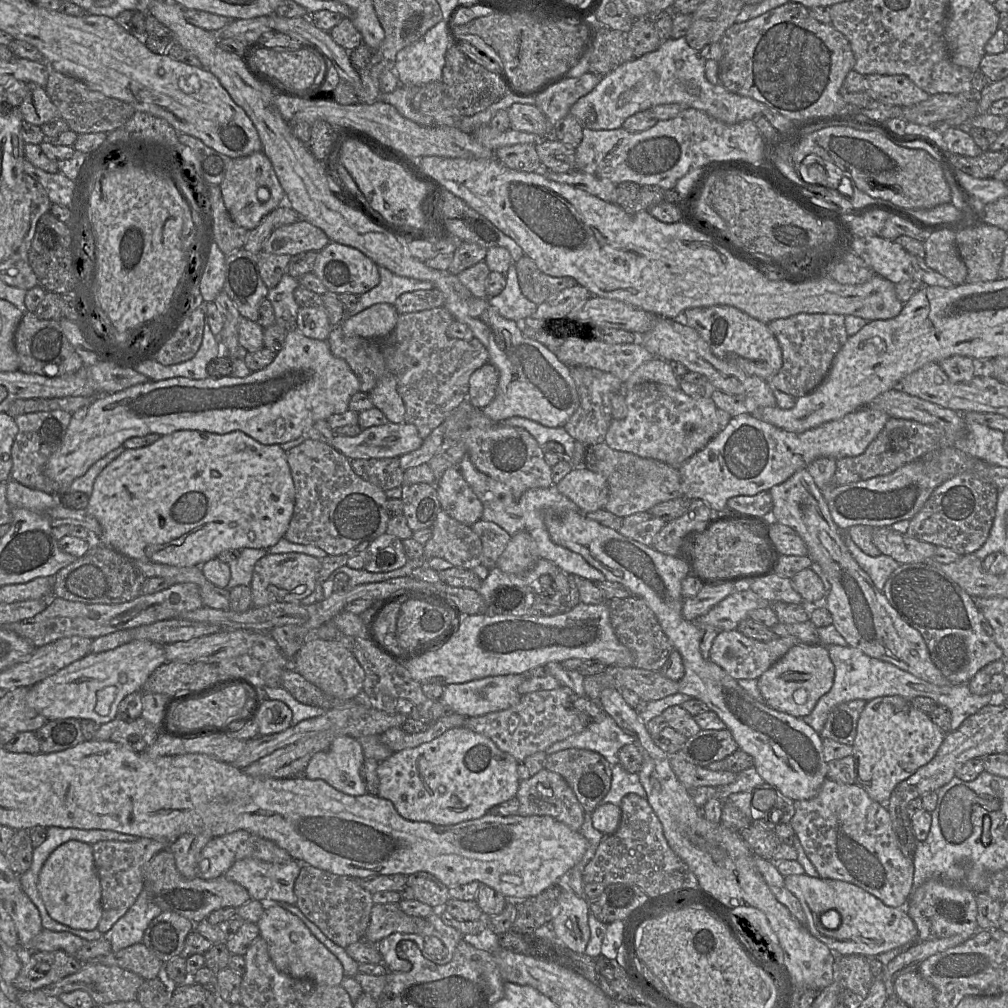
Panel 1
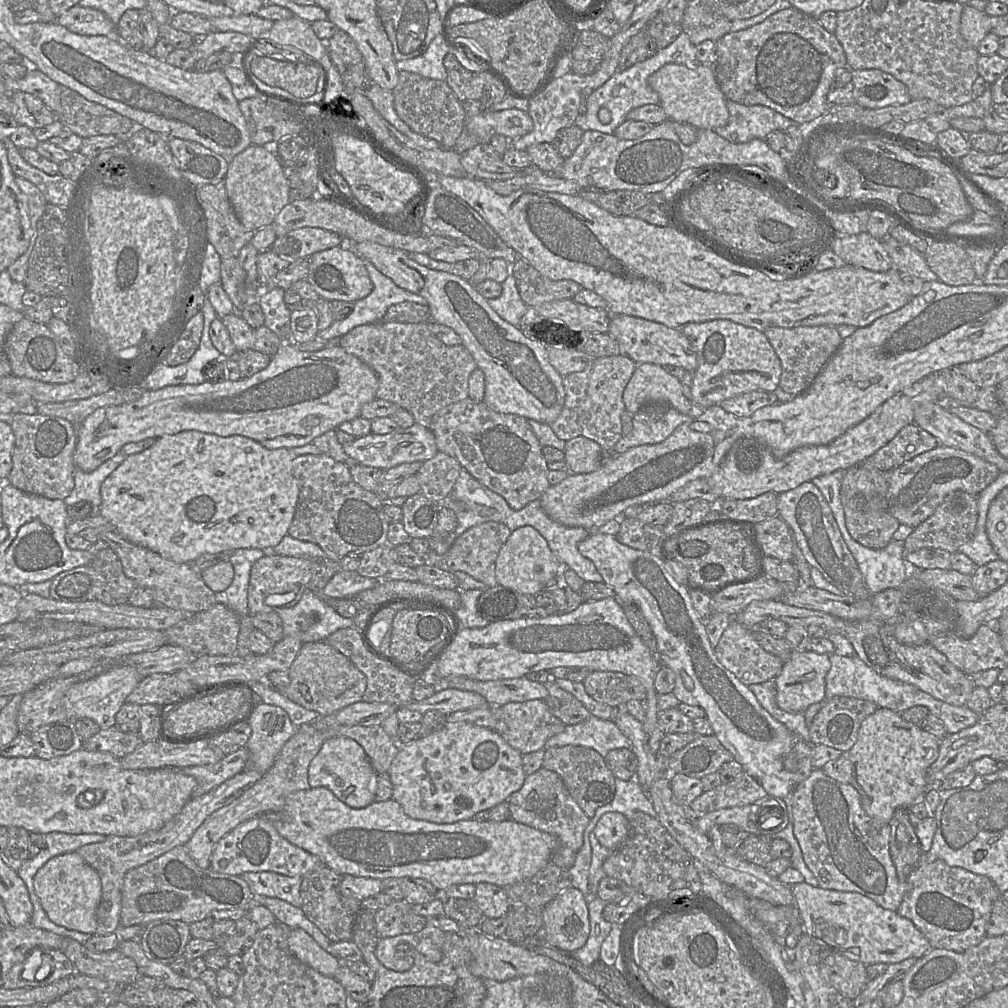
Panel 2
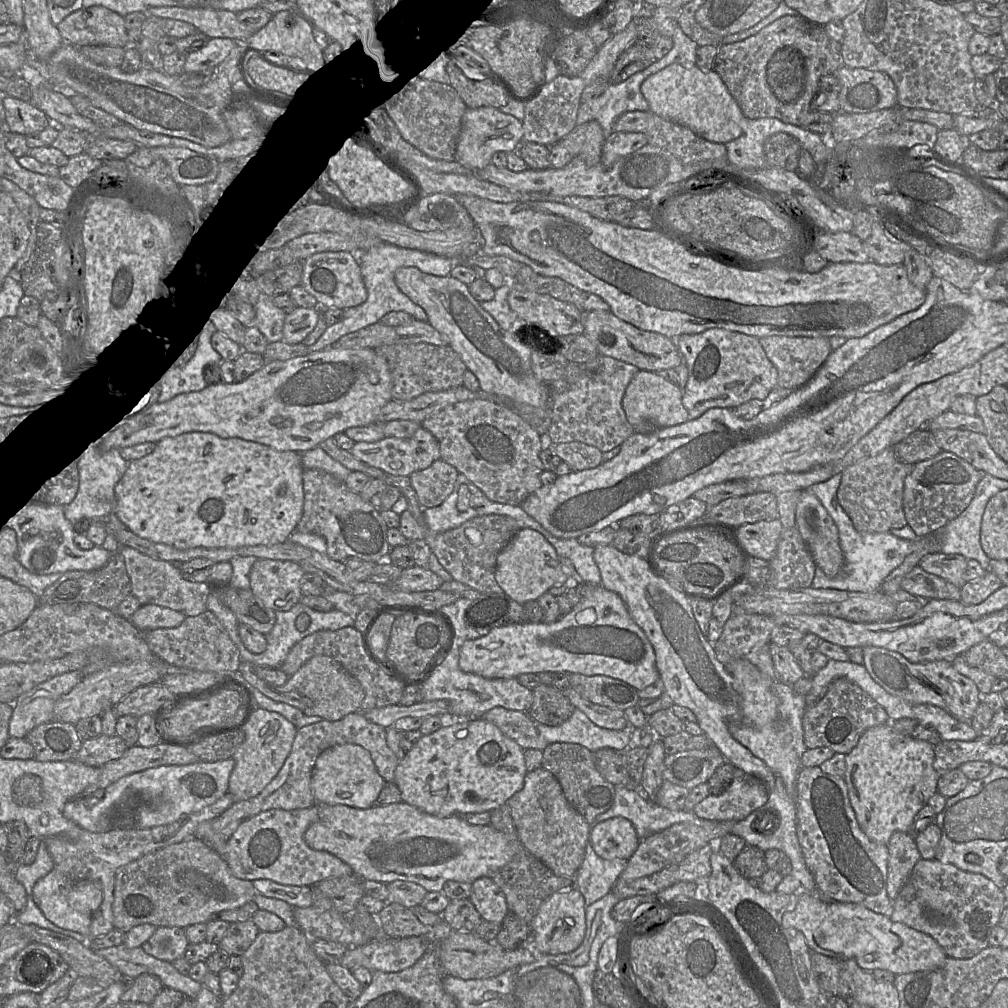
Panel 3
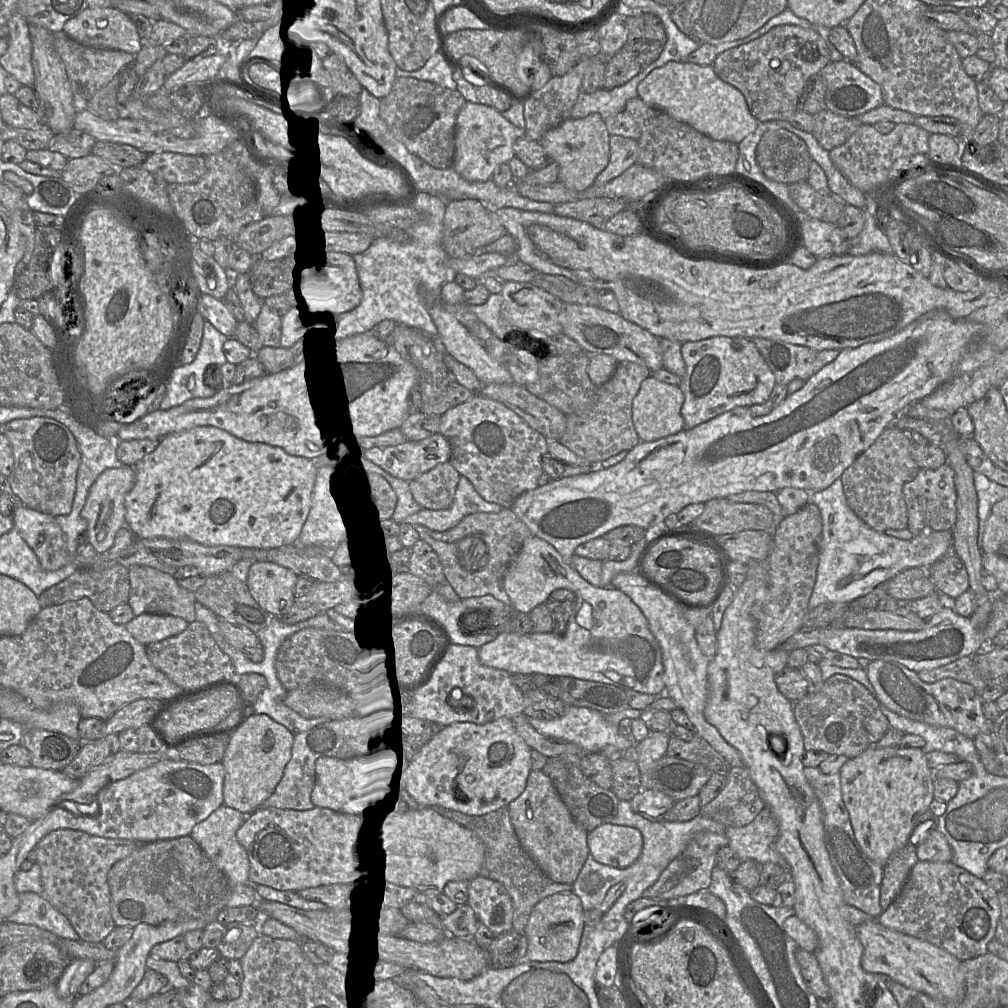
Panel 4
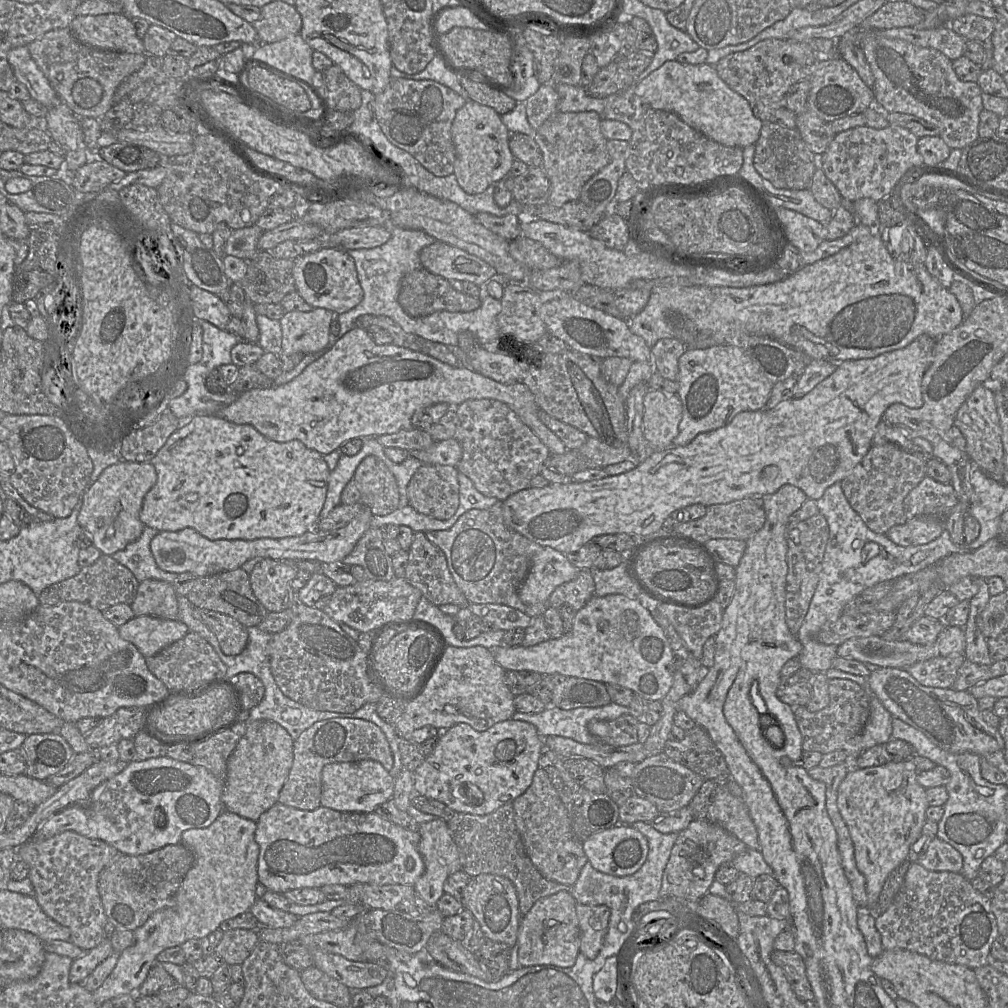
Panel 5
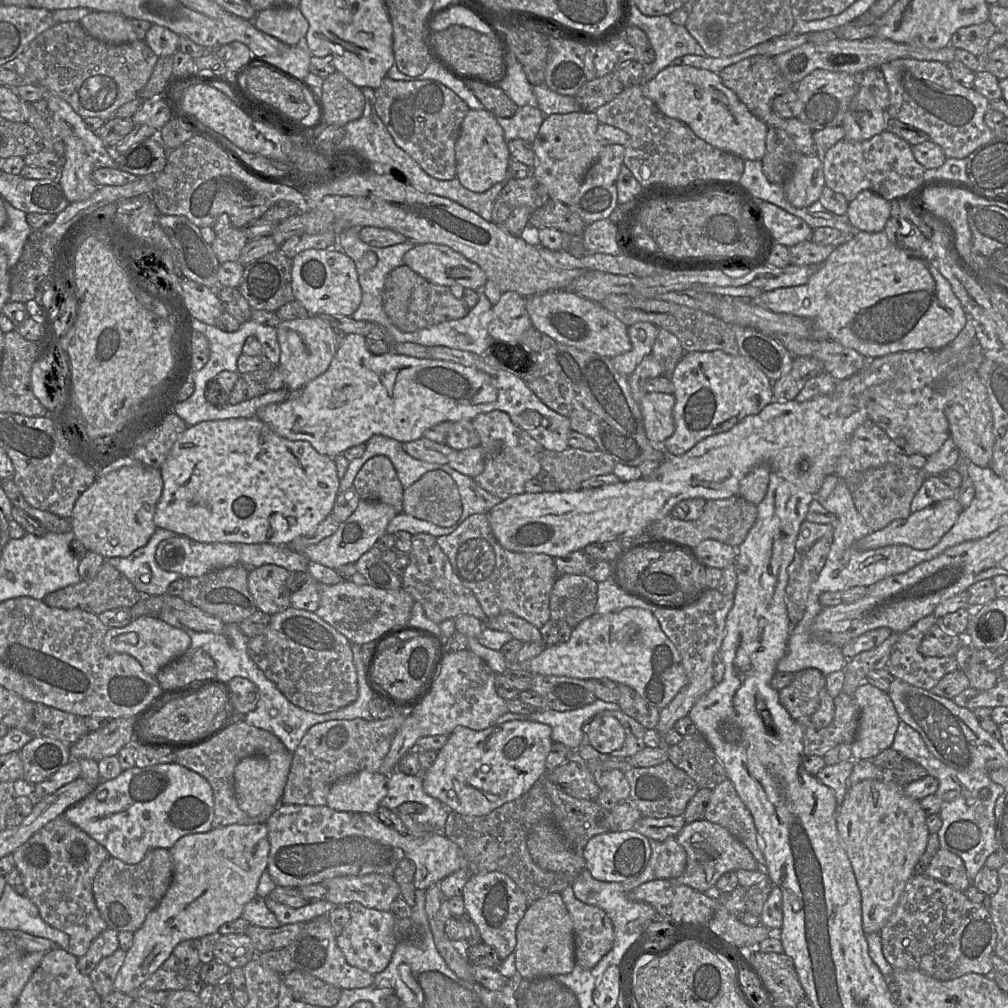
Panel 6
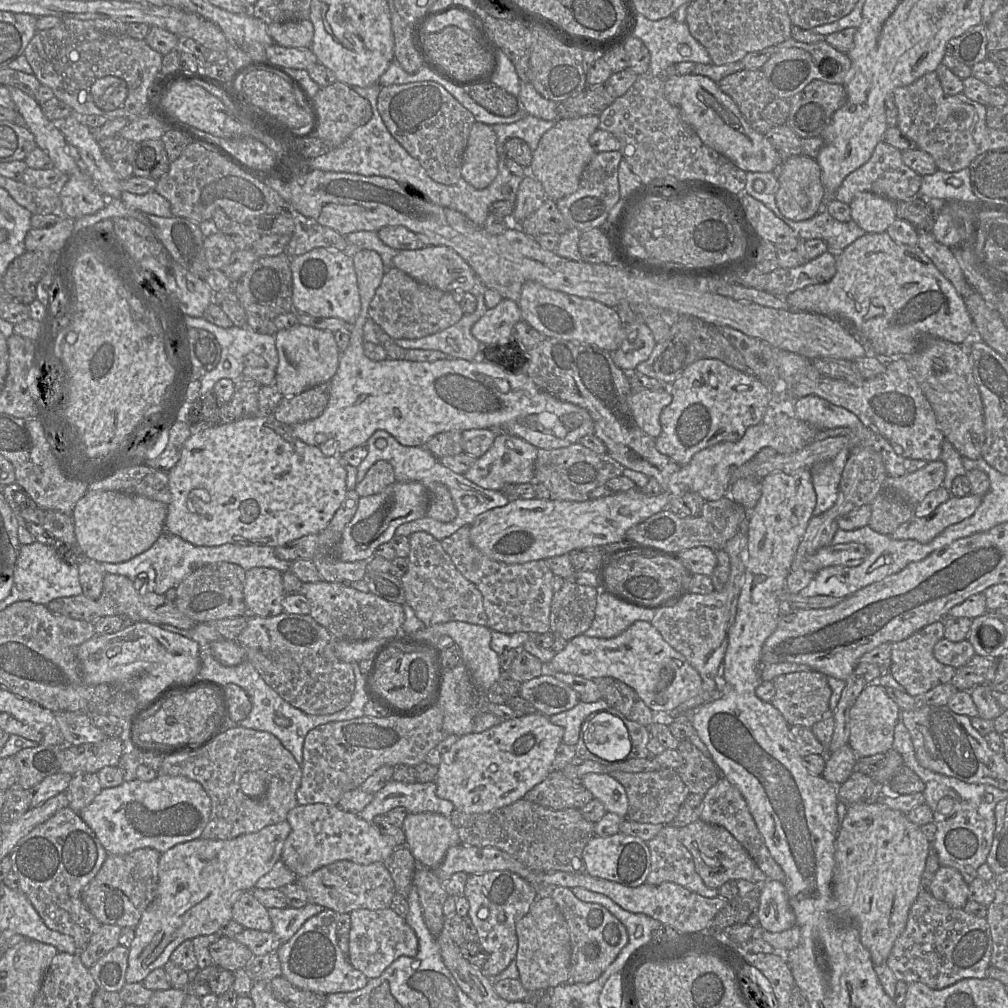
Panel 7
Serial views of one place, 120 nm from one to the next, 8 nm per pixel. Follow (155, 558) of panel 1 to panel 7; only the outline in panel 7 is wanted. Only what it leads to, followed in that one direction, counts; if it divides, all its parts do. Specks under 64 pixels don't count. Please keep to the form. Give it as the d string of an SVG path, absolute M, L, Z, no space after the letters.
M274 416L245 417L234 422L195 429L184 443L179 461L168 471L171 501L167 505L165 532L177 535L197 546L220 546L223 544L279 547L309 534L319 534L329 524L348 492L345 464L338 456L326 456L322 451L307 444L292 433L292 426L277 421Z

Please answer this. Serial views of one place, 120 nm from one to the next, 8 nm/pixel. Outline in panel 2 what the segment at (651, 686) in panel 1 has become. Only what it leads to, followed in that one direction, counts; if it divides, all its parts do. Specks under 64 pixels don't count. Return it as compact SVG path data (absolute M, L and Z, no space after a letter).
M593 671L582 681L585 691L597 702L613 708L629 700L643 700L646 690L634 676L612 671Z

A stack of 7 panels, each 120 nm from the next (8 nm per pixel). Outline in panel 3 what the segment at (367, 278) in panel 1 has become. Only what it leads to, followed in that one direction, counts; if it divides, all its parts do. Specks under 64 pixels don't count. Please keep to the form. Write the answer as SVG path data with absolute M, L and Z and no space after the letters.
M347 251L320 252L306 258L301 285L317 299L320 308L348 309L363 304L368 296L358 255Z

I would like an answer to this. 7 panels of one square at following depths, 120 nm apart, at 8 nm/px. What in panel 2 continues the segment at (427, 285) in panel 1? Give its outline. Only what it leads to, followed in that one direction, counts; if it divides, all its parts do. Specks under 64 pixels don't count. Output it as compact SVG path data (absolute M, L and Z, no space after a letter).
M364 261L373 283L373 291L367 297L356 301L352 312L346 318L334 321L327 330L319 332L317 337L320 339L340 338L355 327L380 323L389 307L398 303L414 302L428 305L423 296L398 287L370 261Z

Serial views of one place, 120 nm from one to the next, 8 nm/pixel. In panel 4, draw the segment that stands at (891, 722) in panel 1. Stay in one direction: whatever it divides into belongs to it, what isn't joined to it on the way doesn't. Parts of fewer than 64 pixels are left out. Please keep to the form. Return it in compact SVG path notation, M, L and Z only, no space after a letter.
M871 745L860 755L848 759L839 774L843 802L849 813L856 841L867 858L885 866L896 851L908 844L919 817L928 810L934 800L934 780L926 753L920 748L880 748Z

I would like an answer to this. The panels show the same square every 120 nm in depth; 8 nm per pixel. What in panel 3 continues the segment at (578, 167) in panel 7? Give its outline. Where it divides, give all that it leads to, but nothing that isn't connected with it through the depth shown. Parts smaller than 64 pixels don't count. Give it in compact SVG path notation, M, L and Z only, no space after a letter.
M596 120L588 121L575 128L557 143L566 148L573 157L581 156L587 165L596 165L601 161L605 137Z

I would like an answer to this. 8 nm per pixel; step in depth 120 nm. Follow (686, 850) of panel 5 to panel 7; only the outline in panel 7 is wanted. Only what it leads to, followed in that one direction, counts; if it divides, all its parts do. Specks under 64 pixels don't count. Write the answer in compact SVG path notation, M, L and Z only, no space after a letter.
M699 820L679 828L678 835L679 840L693 856L695 870L707 887L718 889L727 881L739 879L762 885L769 879L747 850L722 826Z

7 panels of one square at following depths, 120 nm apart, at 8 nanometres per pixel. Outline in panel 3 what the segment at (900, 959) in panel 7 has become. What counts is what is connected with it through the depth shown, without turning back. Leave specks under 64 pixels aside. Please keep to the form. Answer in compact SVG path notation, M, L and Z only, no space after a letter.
M921 858L894 900L890 919L930 935L948 957L968 959L990 946L990 931L999 923L1005 906L1002 890L982 874Z

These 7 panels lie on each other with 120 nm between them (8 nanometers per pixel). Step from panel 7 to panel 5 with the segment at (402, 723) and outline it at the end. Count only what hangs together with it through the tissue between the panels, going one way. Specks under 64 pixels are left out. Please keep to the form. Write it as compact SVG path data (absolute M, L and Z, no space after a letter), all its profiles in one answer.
M331 718L314 723L294 740L293 763L279 793L278 803L301 810L321 806L322 770L331 763L373 760L391 771L394 759L383 731L373 722L353 718Z

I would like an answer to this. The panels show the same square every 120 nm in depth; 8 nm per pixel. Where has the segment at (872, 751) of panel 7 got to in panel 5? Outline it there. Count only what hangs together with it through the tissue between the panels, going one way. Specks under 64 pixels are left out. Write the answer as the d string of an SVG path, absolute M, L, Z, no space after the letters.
M870 695L870 715L862 733L864 750L878 744L886 744L892 734L892 715L881 701Z

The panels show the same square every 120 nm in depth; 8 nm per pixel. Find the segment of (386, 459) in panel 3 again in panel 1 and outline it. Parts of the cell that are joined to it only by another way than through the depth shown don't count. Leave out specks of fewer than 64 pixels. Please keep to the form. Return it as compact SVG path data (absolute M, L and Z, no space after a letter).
M388 422L363 429L353 437L336 434L331 446L350 460L382 459L400 457L412 452L418 449L423 441L414 424Z

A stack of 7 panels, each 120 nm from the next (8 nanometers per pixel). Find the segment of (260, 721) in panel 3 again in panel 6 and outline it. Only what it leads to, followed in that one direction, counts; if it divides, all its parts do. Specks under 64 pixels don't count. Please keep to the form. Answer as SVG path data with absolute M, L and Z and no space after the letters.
M287 749L267 755L257 755L242 759L235 767L234 789L239 808L250 817L257 817L266 808L280 804L285 783L290 771L293 754Z

